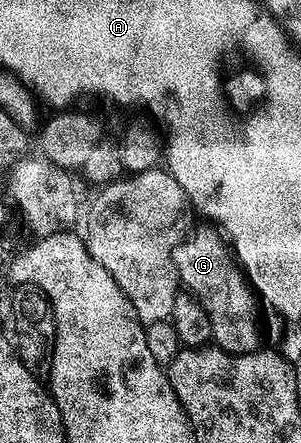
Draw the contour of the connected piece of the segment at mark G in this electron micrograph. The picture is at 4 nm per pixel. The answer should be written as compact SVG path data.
M195 229L176 248L174 263L178 269L179 283L194 295L204 312L208 312L208 320L212 320L213 345L229 354L251 354L260 346L258 318L250 303L251 287L236 265L223 235L217 229L206 229L210 230Z

